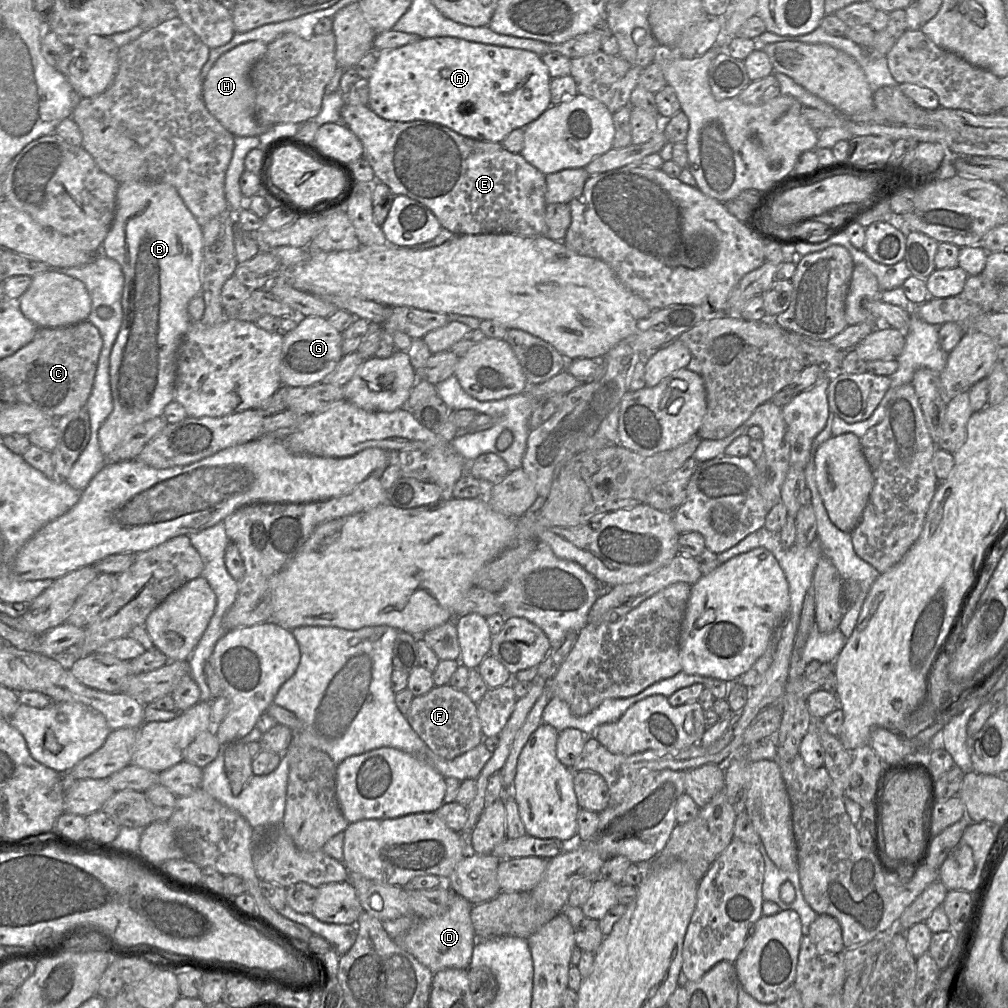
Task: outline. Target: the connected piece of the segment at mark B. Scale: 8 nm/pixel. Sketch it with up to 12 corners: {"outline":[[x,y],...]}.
{"outline":[[119,183],[124,274],[106,457],[175,399],[202,226],[174,186]]}

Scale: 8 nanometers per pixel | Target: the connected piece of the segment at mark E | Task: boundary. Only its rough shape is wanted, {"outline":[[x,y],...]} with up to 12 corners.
{"outline":[[347,105],[392,193],[454,235],[545,236],[520,153]]}

